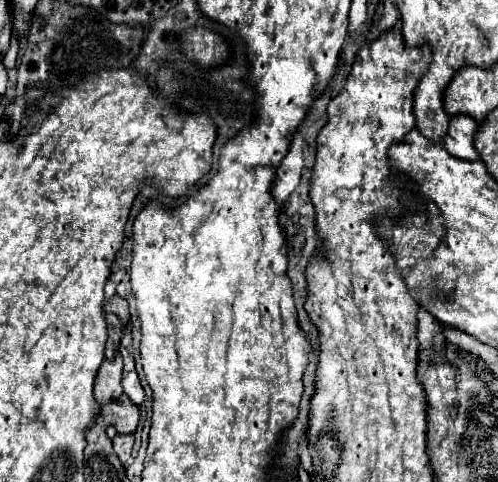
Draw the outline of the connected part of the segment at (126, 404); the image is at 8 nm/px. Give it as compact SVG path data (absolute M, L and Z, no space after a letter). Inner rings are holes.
M120 395L118 399L114 399L102 407L104 423L116 427L116 431L122 435L130 435L136 431L138 417L140 417L138 407L134 403L130 403L130 399L126 399L126 395Z

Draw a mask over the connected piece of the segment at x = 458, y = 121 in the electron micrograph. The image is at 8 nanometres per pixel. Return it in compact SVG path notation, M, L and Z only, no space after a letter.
M458 115L450 119L448 135L444 139L444 147L450 155L464 159L464 161L478 161L480 155L474 147L474 135L478 131L478 123L474 123L472 117Z

